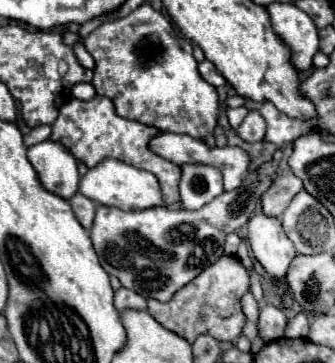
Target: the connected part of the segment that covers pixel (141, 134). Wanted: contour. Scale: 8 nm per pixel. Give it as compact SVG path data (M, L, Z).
M94 96L92 100L76 100L72 98L70 102L66 102L60 108L60 114L56 118L56 122L52 124L52 134L50 140L58 142L62 146L66 146L72 156L80 162L84 162L88 168L98 166L102 160L114 158L120 162L126 162L130 166L136 166L140 170L148 170L152 172L160 186L162 186L162 194L166 204L176 204L178 198L178 182L180 182L180 166L172 164L168 160L162 160L160 156L156 156L154 152L150 152L148 148L148 140L158 134L156 128L148 128L140 122L134 120L126 120L120 118L114 110L112 100L108 100L106 96Z

